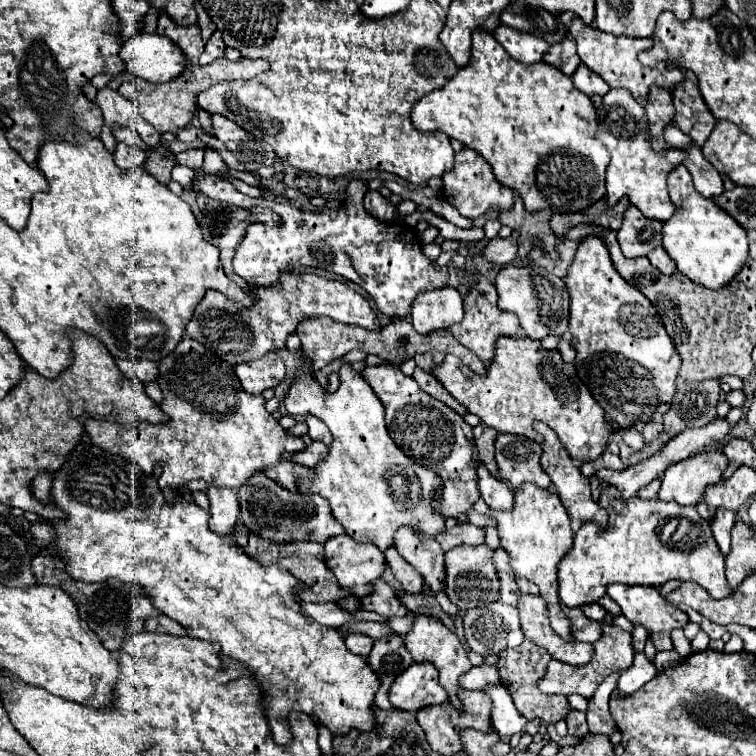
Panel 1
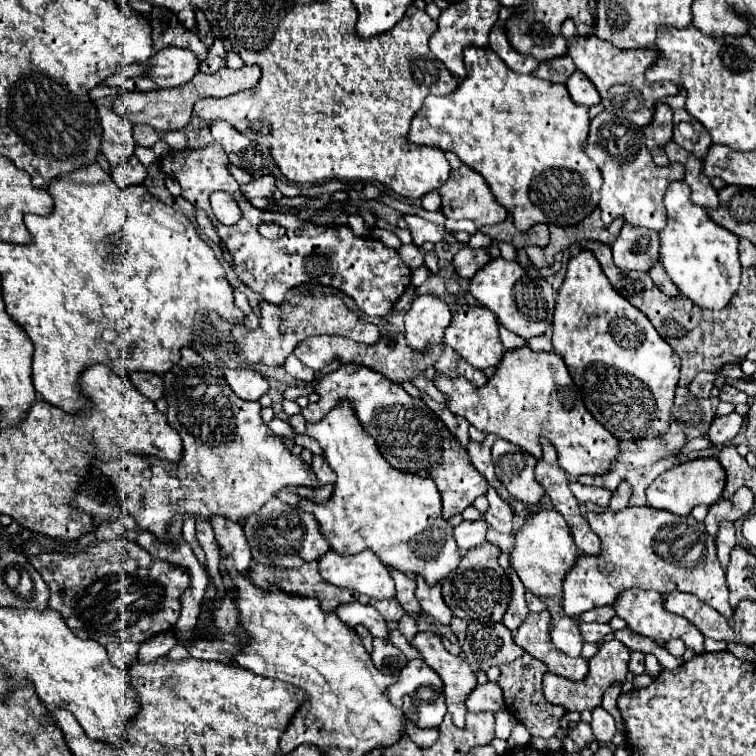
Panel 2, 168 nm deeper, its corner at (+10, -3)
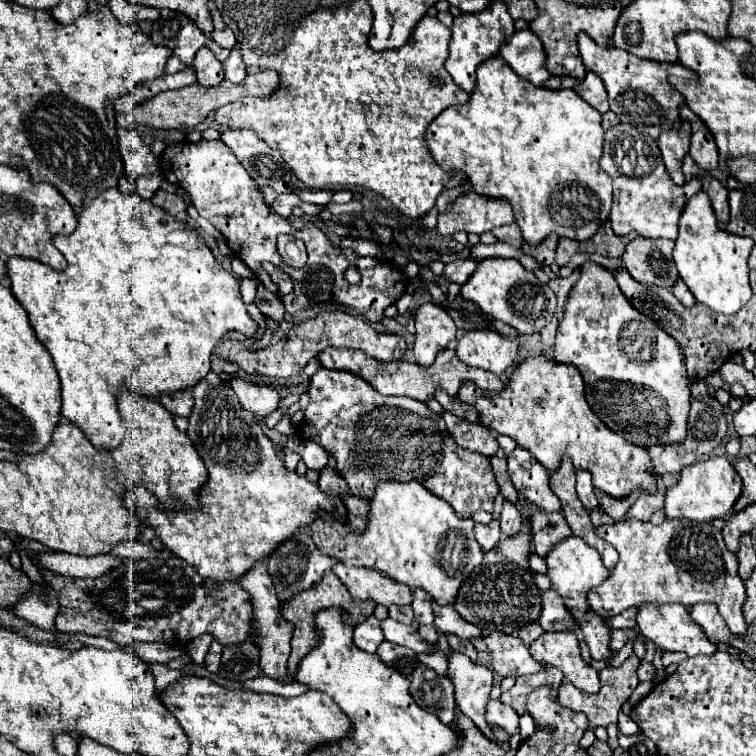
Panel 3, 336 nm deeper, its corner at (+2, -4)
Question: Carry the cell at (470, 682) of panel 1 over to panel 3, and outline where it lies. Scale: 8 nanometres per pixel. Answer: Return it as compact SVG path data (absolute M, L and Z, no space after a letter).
M489 700L487 704L487 722L497 724L507 730L507 734L519 734L519 714L505 706L501 700Z

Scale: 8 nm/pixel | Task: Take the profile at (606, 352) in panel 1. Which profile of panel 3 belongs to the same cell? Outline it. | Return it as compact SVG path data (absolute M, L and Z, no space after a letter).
M587 260L581 266L581 278L569 292L565 316L559 320L557 328L555 360L579 368L591 410L627 442L649 448L653 444L677 444L685 438L691 392L681 346L653 320L633 308L617 288L613 274L597 262Z

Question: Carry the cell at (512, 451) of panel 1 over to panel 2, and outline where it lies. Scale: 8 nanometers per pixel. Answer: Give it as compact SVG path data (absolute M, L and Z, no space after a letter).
M497 439L493 445L493 463L499 481L515 499L527 505L537 505L541 501L545 489L535 481L533 469L537 459L533 455L509 441Z

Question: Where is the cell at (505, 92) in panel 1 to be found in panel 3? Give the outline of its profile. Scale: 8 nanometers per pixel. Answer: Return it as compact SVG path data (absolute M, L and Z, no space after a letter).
M499 56L479 64L477 84L469 102L445 108L429 124L425 142L433 160L441 168L463 170L475 192L505 198L513 206L515 222L529 244L539 244L551 232L579 242L589 240L609 216L613 186L599 166L603 152L601 114L581 100L575 90L549 90L521 80Z

